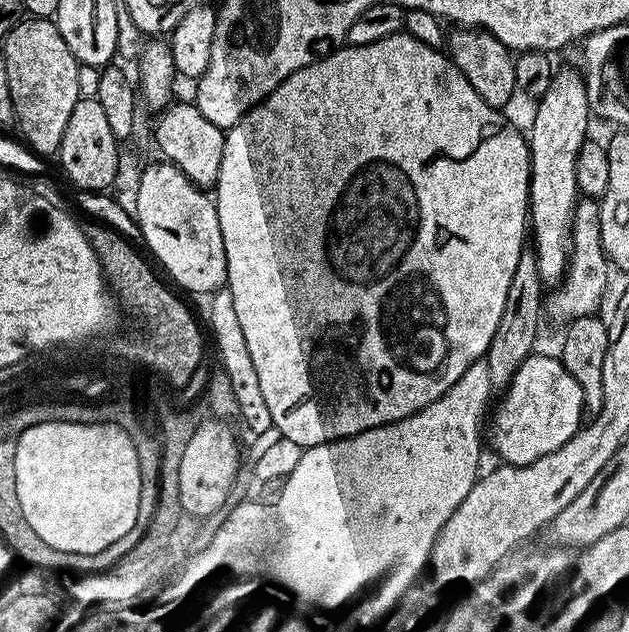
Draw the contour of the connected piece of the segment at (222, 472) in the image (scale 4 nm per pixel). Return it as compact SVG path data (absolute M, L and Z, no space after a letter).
M209 419L201 423L190 438L182 463L178 467L178 499L185 514L200 517L211 515L230 501L236 476L240 473L240 445L233 426L224 421Z

